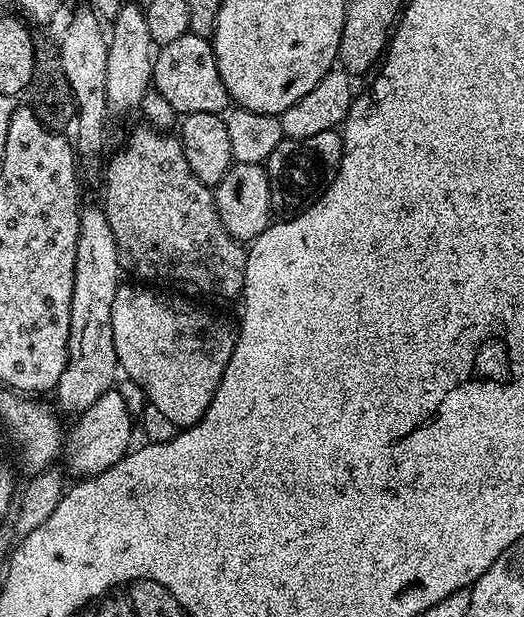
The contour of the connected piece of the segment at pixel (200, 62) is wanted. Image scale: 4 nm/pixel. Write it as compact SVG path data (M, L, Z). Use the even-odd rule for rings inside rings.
M186 32L181 38L177 38L173 42L162 45L155 53L155 63L153 64L153 74L151 75L153 81L154 91L161 94L161 98L165 98L165 102L169 102L169 106L173 106L173 110L177 114L182 114L183 116L188 116L189 114L213 114L214 112L223 114L228 111L229 108L229 97L227 91L225 90L225 82L221 82L221 70L217 70L217 58L215 57L215 49L213 47L212 41L205 36L195 36L193 33Z

